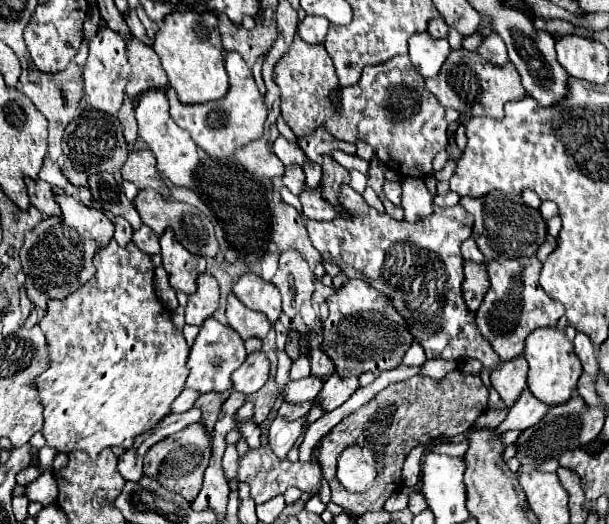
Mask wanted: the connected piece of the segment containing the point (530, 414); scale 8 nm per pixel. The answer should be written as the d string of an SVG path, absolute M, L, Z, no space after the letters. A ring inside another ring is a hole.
M525 390L515 402L515 406L511 408L507 420L497 428L497 432L503 434L507 430L525 430L529 426L535 426L543 420L547 412L549 412L549 406L537 400L529 390Z

